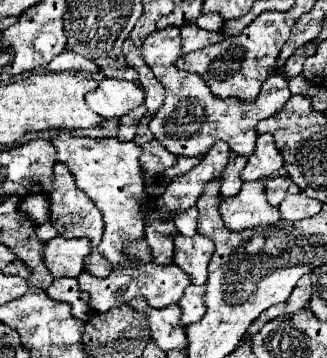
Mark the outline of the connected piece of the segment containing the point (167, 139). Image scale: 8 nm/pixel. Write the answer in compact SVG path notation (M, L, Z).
M166 27L162 31L148 35L142 45L142 57L146 65L152 69L156 79L166 87L166 101L148 123L154 137L174 155L204 157L206 151L214 145L214 141L222 139L228 143L228 147L234 153L242 157L250 157L256 145L256 137L258 137L256 133L258 121L280 113L286 101L290 99L292 93L288 89L288 81L284 81L280 73L268 77L256 101L242 101L234 97L220 99L208 89L206 81L200 75L180 71L174 65L174 61L180 55L182 55L182 37L180 37L178 27Z

